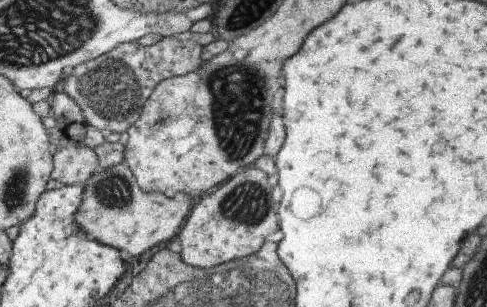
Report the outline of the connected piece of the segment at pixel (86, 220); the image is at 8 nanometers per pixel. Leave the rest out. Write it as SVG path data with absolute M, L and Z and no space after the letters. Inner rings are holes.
M124 161L108 168L98 168L82 185L81 204L73 216L79 232L88 239L117 248L121 253L126 251L131 257L171 240L180 230L192 204L191 196L185 192L177 192L173 198L166 198L161 192L142 192Z

